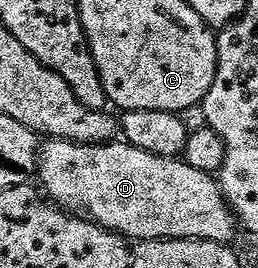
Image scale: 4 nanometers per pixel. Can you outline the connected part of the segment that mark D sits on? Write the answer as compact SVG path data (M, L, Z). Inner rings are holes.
M67 140L45 141L40 151L38 182L39 178L41 184L44 185L45 192L43 191L43 193L47 195L55 205L69 212L79 212L81 215L91 218L93 222L104 227L105 230L111 230L114 234L123 234L124 237L129 240L163 242L169 238L197 238L203 242L223 242L225 244L232 244L235 243L235 238L238 238L236 215L232 213L232 209L228 206L228 202L224 198L223 192L220 190L220 183L213 175L207 174L206 172L198 172L198 168L190 168L190 164L180 158L163 158L162 156L154 156L150 152L142 152L142 148L134 148L123 140L103 142L97 146L83 146L77 142L69 142Z

